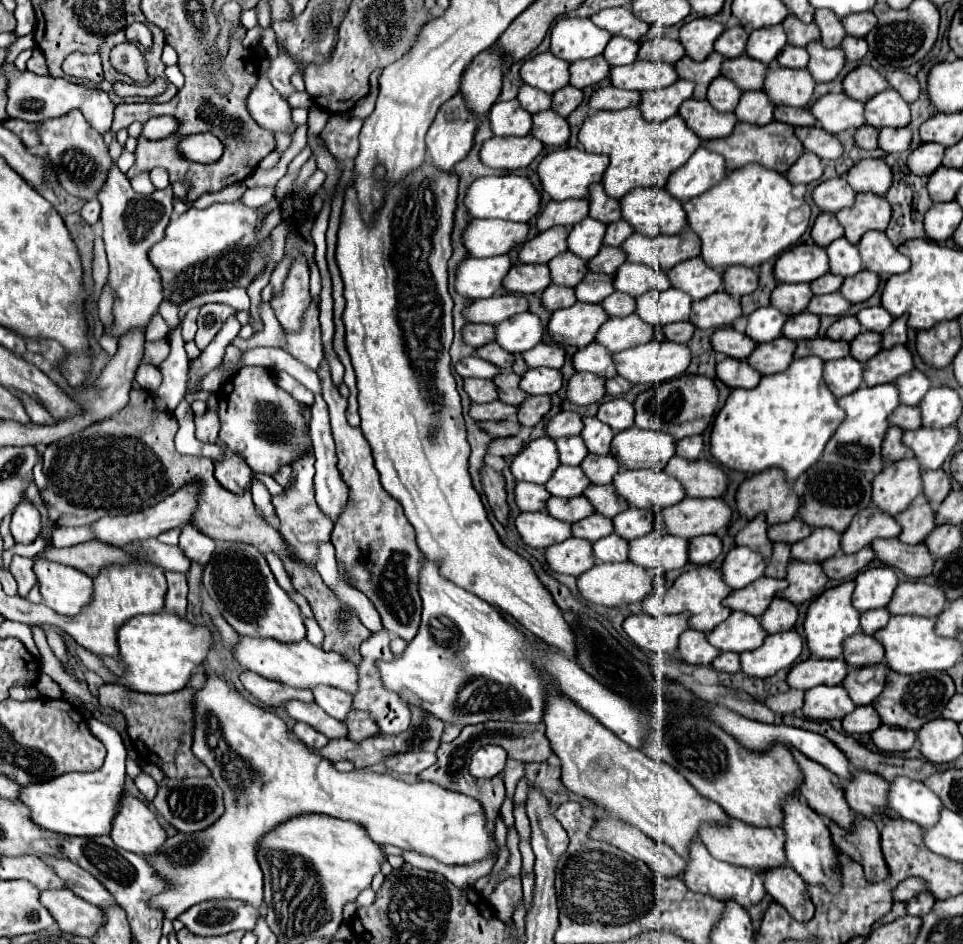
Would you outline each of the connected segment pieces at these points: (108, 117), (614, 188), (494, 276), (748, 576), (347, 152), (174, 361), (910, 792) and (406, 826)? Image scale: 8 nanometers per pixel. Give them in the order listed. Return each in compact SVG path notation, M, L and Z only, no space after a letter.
M3 66L1 70L9 80L9 86L7 86L7 96L9 96L7 114L11 114L11 118L23 118L23 116L55 118L55 116L65 116L71 110L81 110L85 120L89 122L89 126L93 130L97 130L101 136L105 132L109 132L115 104L109 100L107 92L103 92L99 88L91 90L91 88L85 88L83 84L73 84L65 78L37 76L33 72L19 72L15 66Z
M633 106L615 112L601 110L589 116L579 130L579 142L587 152L609 154L611 162L605 170L603 188L617 200L637 186L665 186L671 172L683 166L701 146L701 138L689 130L679 114L665 122L649 122L641 116L641 110Z
M491 256L491 258L467 258L457 268L455 288L459 294L477 300L491 298L503 290L503 278L511 270L511 258Z
M735 546L725 556L721 574L725 576L725 582L733 590L739 590L739 588L745 588L747 584L755 582L757 578L761 578L765 568L767 568L767 562L759 552L747 548L747 546Z
M335 114L329 116L327 126L321 132L321 138L325 140L329 152L339 162L345 162L357 154L357 148L359 148L357 136L359 136L361 124L363 124L363 120L359 120L359 118L345 120L343 116L337 116L337 120L335 120Z
M181 330L173 332L171 336L171 354L167 356L165 362L159 364L159 370L163 374L163 382L159 390L155 390L155 400L157 400L157 410L167 410L167 408L177 408L181 398L185 396L187 390L187 370L189 370L189 360L183 348L183 338Z
M897 776L891 782L887 802L897 816L915 822L921 828L929 828L929 824L935 824L943 808L939 796L933 794L923 782L905 776Z
M203 664L203 670L207 682L193 696L193 754L211 770L217 786L225 792L225 816L221 816L221 820L217 820L217 824L207 830L195 834L175 834L165 840L165 844L153 856L143 856L167 884L163 892L149 900L149 908L161 910L167 920L175 920L191 906L211 898L241 898L261 908L263 874L261 868L257 868L255 844L265 832L269 832L269 828L275 828L283 820L305 812L317 812L339 820L357 822L377 844L391 844L403 850L433 856L443 864L469 864L497 852L495 838L485 828L485 816L477 800L459 792L435 788L429 782L405 782L391 774L377 774L369 768L339 772L333 762L311 752L303 742L295 740L293 732L277 714L251 704L235 688L229 688L229 684L207 664Z

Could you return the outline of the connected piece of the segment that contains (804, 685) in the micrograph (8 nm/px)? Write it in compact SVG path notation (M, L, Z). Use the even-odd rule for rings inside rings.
M809 658L791 668L787 676L787 684L791 688L809 690L819 684L837 686L843 682L845 676L847 676L847 662L843 658L835 658L835 660Z

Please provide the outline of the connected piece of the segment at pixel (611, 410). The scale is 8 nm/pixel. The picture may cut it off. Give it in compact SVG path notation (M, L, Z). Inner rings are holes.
M613 398L599 406L597 418L603 420L605 424L609 424L615 432L621 432L621 430L627 430L629 426L633 426L635 408L631 402L623 400L623 398Z

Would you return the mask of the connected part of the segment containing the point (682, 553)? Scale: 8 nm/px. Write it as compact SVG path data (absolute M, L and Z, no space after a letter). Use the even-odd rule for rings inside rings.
M649 532L649 536L643 536L639 540L629 542L629 560L647 568L647 570L655 570L659 574L665 574L669 570L677 570L683 568L689 562L689 540L681 538L681 536L673 536L667 532Z

